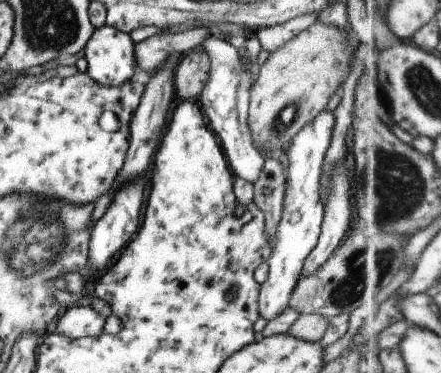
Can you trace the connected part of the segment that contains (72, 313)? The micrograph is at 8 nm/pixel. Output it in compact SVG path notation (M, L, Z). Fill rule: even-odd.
M71 306L62 310L52 326L52 331L65 337L77 339L103 333L105 320L89 306Z

